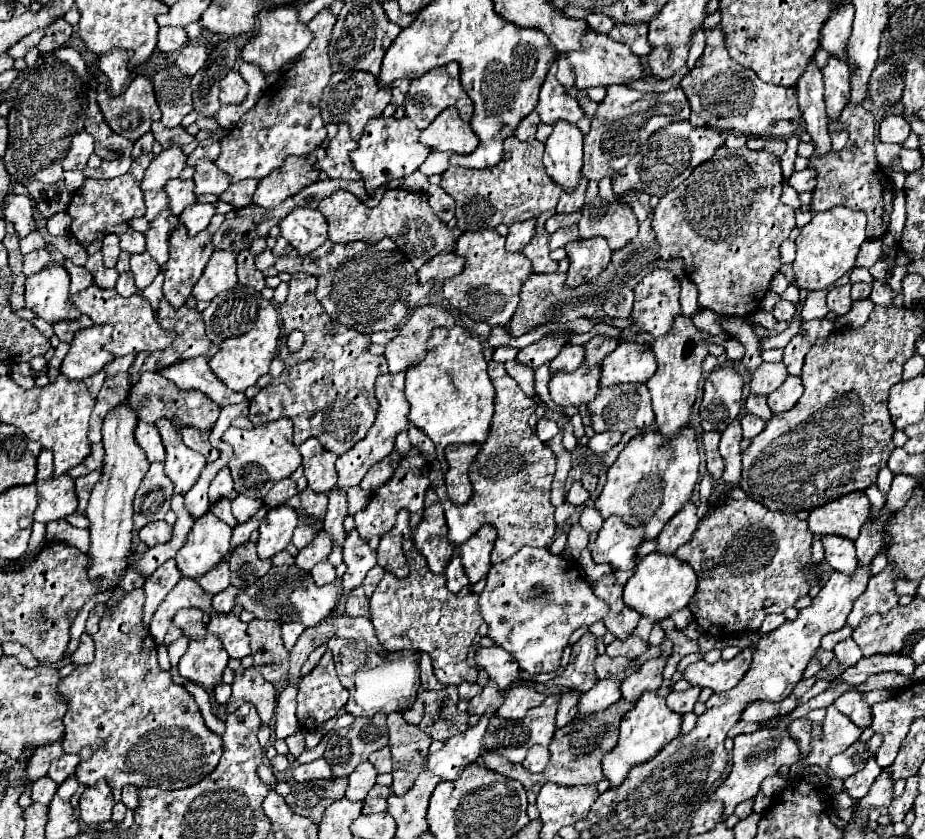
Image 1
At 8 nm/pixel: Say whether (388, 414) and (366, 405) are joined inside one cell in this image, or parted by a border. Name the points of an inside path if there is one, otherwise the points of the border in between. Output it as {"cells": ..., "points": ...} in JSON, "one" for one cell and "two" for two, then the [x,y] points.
{"cells":"two","points":[[356,444],[356,442],[363,440],[368,430],[374,426],[379,410],[379,402],[375,395],[375,381],[382,374],[388,373]]}

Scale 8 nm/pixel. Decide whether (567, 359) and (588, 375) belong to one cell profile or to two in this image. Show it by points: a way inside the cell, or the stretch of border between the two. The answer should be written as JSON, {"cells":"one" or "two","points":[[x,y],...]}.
{"cells":"two","points":[[551,375],[556,375],[557,373],[572,373],[573,371],[578,370],[578,368],[583,363],[585,363]]}

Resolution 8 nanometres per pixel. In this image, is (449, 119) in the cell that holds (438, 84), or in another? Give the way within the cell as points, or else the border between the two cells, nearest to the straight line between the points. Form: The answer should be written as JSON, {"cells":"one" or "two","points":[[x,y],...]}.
{"cells":"two","points":[[421,131],[425,130],[440,112],[449,107],[457,108],[460,118],[463,118],[464,122],[470,123]]}

